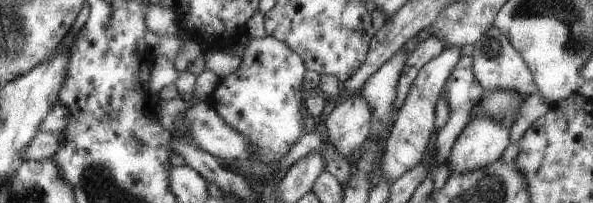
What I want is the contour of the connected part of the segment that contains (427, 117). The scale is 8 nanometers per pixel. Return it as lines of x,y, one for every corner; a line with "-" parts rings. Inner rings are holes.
445,47
435,58
427,61
415,77
406,99
398,108
396,121
389,130
386,145
383,148
382,178
393,184
402,177
410,168
417,166
425,156
427,145
431,140
431,134
435,134
437,128
434,120
436,117
436,102
443,93
445,83
449,75
455,70
455,66
462,57
461,47

